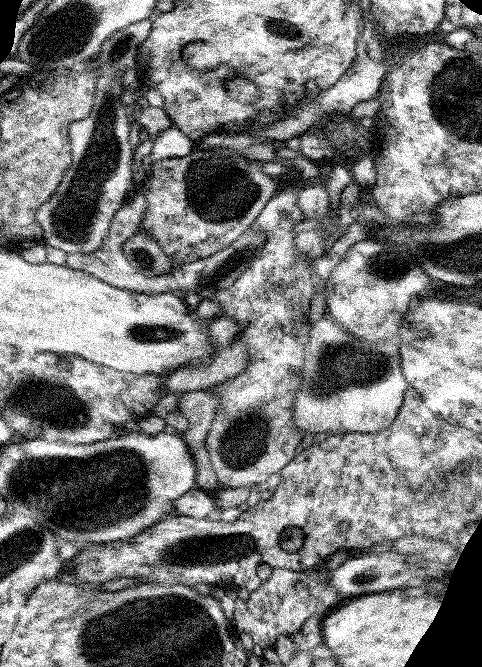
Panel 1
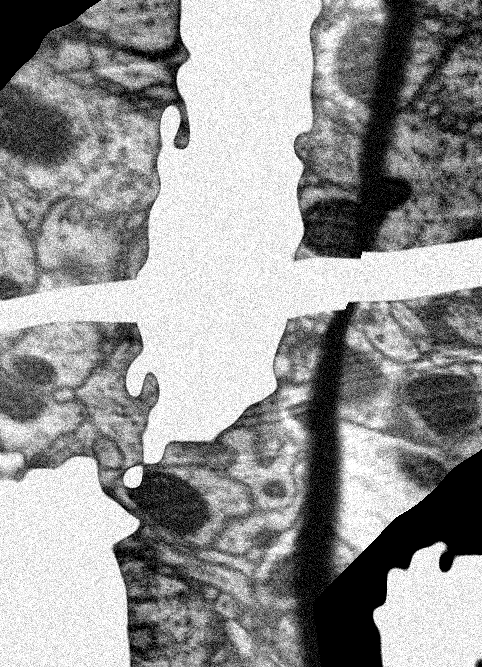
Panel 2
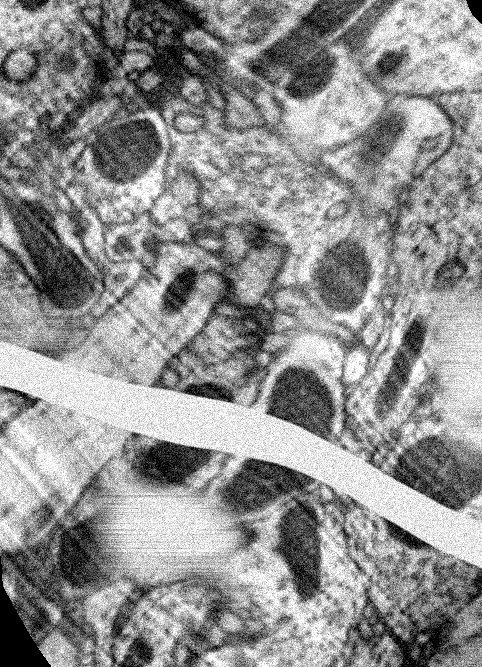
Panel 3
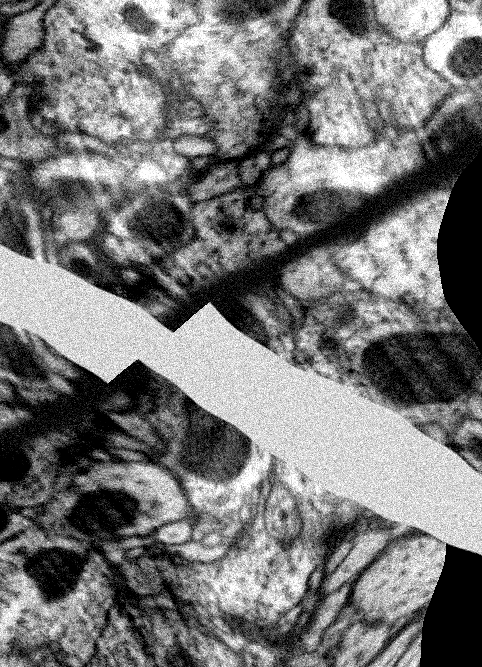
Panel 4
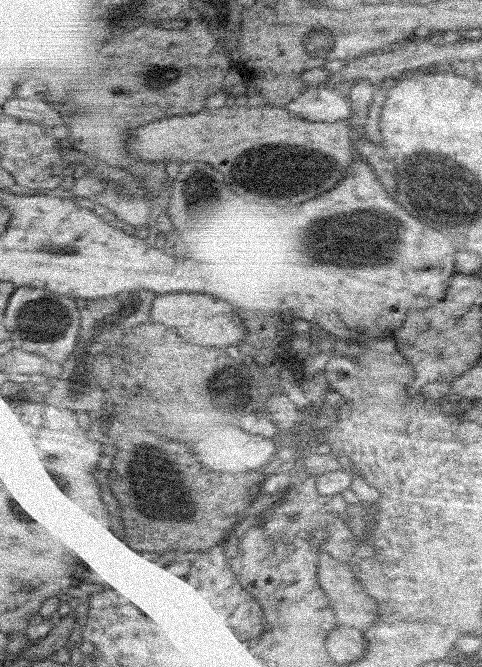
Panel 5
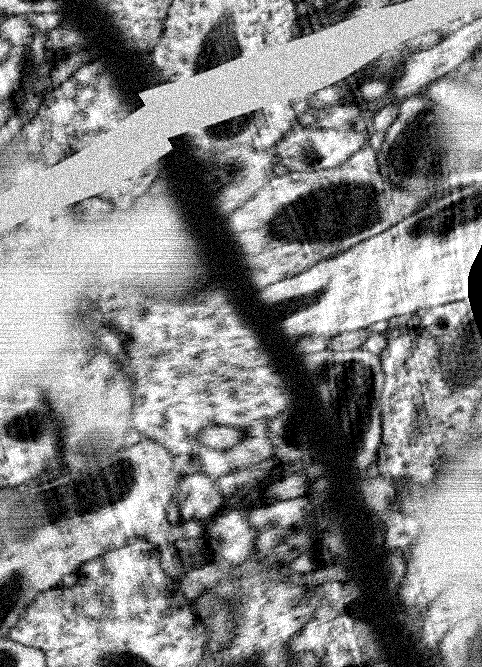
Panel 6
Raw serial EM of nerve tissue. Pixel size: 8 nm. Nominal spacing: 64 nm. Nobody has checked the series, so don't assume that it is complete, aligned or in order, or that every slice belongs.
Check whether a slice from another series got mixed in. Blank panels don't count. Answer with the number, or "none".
5

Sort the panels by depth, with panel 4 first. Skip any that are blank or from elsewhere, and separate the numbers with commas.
4, 6, 2, 3, 1

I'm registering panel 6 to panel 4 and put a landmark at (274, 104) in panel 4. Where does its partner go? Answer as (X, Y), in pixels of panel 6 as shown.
(202, 570)

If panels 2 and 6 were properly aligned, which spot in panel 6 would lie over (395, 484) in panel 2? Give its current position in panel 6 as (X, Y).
(442, 242)

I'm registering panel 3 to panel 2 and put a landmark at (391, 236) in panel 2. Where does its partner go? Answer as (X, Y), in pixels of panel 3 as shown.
(258, 556)

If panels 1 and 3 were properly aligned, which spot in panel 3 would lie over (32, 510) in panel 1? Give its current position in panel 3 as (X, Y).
(275, 505)

